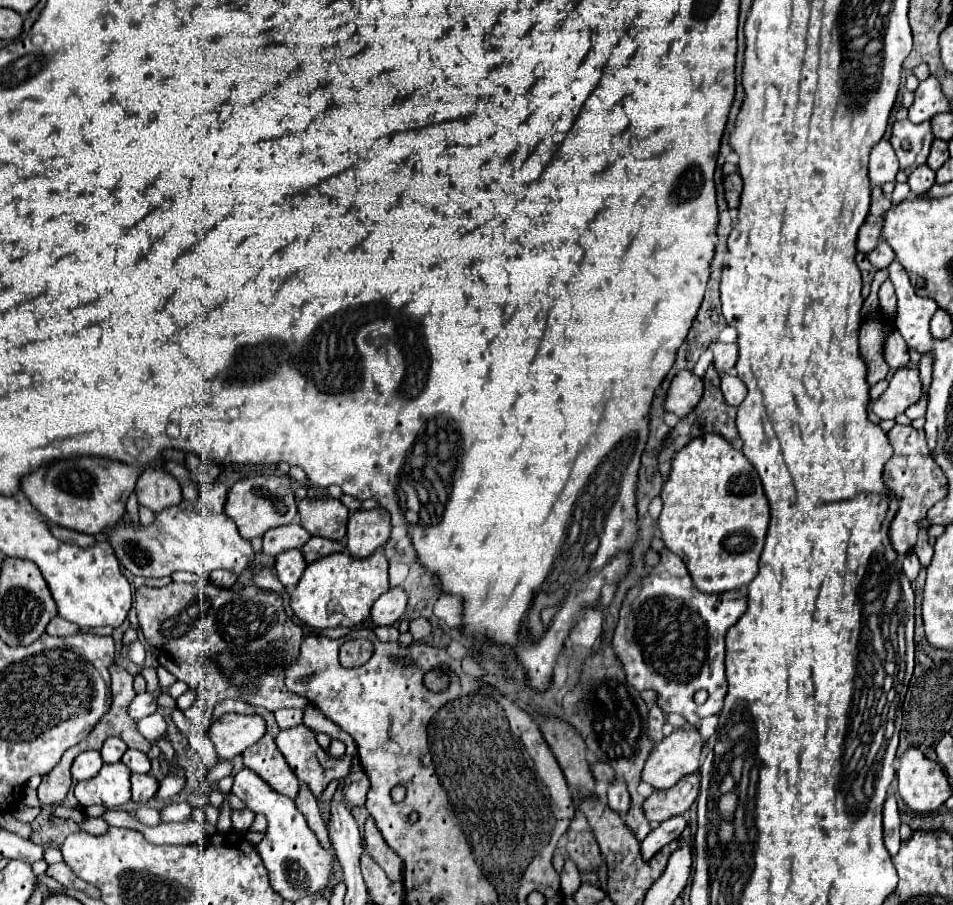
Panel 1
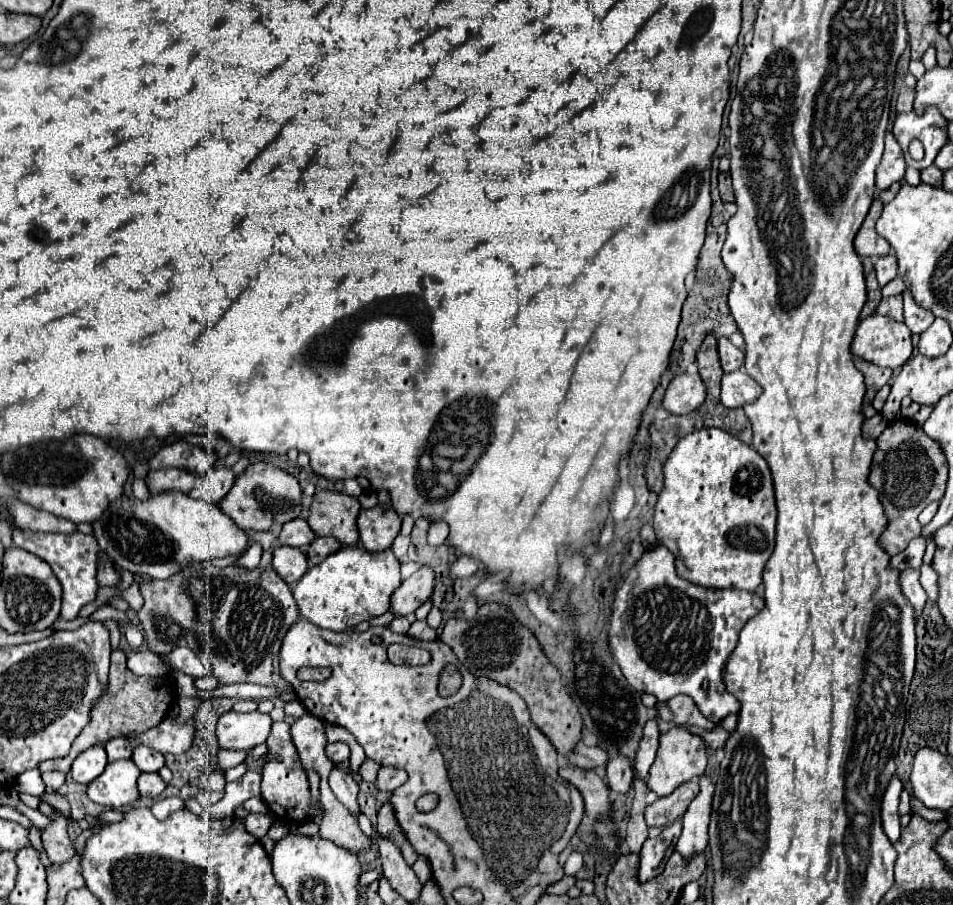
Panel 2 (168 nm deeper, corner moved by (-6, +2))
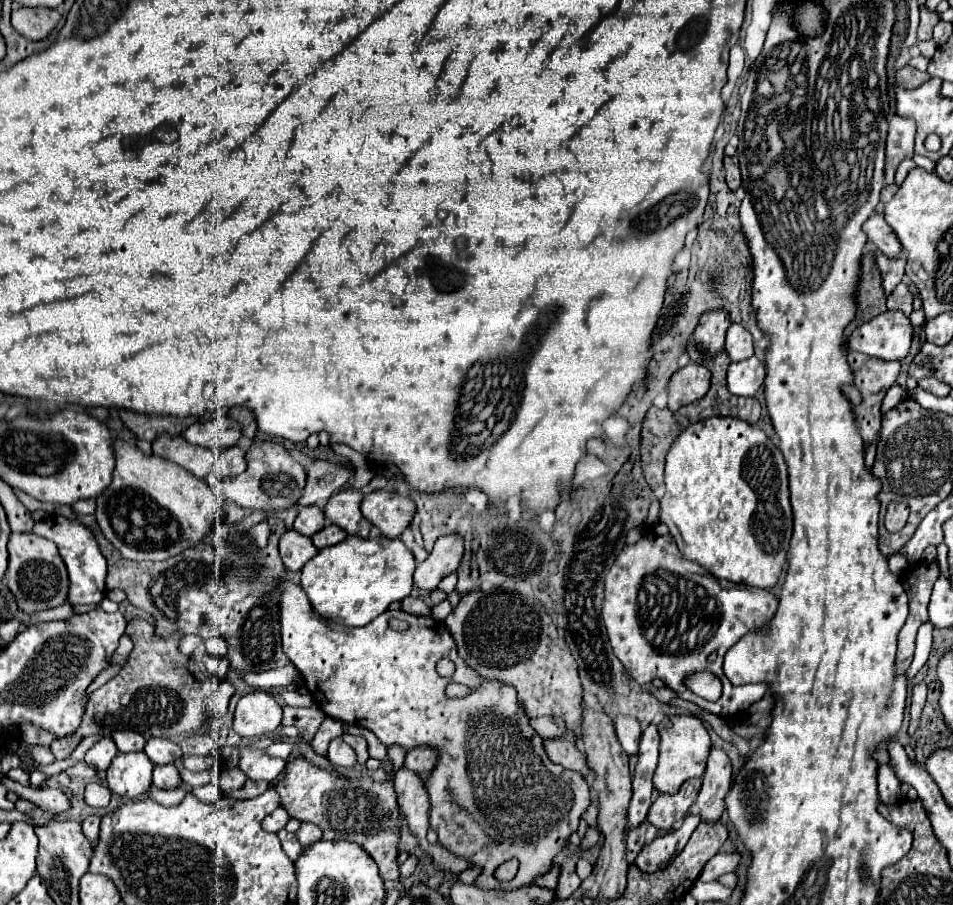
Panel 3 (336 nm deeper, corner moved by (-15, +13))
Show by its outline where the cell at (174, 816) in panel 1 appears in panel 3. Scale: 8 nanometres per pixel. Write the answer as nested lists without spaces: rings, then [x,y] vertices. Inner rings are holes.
[[[151,787],[151,789],[147,791],[147,797],[151,797],[153,801],[157,801],[159,805],[171,807],[171,805],[177,805],[177,803],[183,801],[183,797],[185,797],[185,789],[177,787],[175,791],[163,791],[163,789],[155,789],[155,787]]]

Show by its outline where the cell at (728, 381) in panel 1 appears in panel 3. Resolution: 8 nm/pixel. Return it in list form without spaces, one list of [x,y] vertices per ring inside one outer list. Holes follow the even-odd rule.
[[[755,355],[745,361],[731,363],[727,369],[727,389],[739,397],[753,397],[763,385],[763,379],[765,365]]]

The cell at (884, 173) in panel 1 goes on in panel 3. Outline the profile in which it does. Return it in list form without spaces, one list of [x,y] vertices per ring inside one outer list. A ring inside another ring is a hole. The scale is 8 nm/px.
[[[899,115],[887,117],[889,133],[885,147],[885,183],[893,183],[895,169],[903,159],[913,157],[913,139],[915,139],[915,121]]]

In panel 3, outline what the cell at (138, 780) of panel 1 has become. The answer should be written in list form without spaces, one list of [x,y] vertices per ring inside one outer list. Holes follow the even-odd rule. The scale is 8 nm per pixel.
[[[169,763],[169,765],[161,765],[153,769],[153,785],[159,789],[177,789],[183,783],[179,769]]]

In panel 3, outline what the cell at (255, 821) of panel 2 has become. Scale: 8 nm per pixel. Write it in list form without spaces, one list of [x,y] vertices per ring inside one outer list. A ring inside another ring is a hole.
[[[279,807],[279,809],[275,809],[275,813],[271,813],[271,815],[267,815],[267,817],[263,819],[263,829],[269,831],[269,833],[277,833],[279,829],[283,829],[283,827],[287,825],[289,819],[291,819],[291,817],[287,815],[287,811]]]

